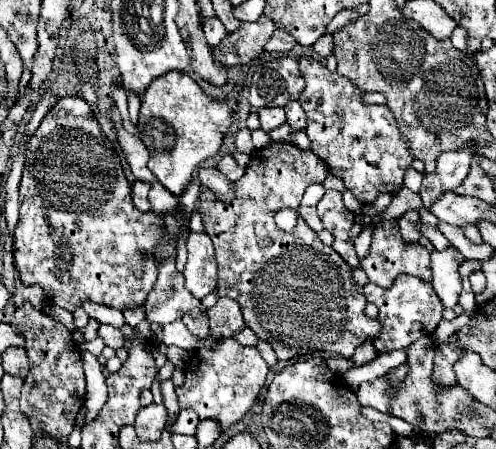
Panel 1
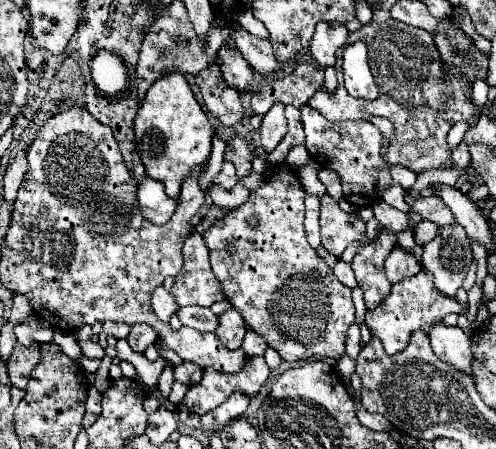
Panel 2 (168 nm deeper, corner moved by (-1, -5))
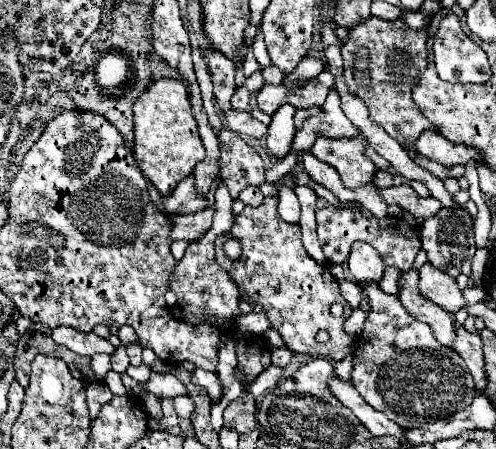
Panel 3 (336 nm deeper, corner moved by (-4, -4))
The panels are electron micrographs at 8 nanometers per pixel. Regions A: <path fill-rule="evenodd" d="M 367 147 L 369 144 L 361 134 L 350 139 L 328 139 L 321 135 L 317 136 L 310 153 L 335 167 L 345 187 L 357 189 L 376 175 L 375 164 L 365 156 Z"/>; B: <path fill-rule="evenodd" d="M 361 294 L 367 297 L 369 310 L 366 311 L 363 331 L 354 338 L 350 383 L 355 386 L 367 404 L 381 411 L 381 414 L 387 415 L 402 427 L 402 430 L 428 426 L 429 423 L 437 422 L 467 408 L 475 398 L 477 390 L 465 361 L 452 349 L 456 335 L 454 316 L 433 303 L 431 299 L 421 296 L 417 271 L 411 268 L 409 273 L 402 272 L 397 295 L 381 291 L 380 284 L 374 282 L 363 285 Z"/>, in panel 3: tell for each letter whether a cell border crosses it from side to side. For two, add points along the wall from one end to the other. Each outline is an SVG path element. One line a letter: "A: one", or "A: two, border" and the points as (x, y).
A: one
B: two, border (397, 295), (398, 301), (411, 316), (428, 324), (439, 341), (451, 346)

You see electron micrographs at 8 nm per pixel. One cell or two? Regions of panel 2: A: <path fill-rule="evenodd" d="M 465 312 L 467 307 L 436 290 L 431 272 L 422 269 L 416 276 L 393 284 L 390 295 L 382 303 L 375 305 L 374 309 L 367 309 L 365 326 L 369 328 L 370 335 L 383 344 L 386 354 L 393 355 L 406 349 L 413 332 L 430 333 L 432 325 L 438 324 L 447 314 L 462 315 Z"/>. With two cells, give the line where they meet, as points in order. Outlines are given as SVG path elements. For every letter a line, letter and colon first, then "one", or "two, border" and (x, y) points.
A: one

